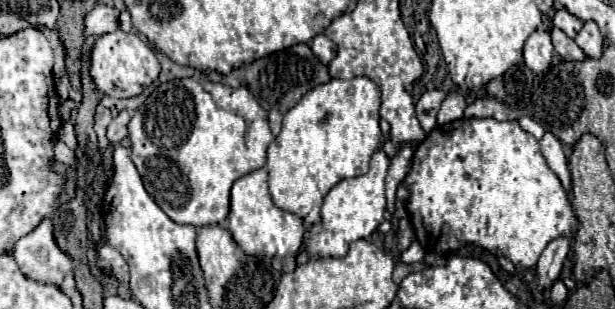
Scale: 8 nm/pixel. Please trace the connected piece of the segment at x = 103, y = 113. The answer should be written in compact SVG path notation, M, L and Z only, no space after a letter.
M98 105L96 107L96 117L94 117L94 131L98 135L98 147L100 147L100 151L106 151L108 145L110 145L108 139L106 139L106 127L108 127L110 121L112 121L110 111L106 107Z

